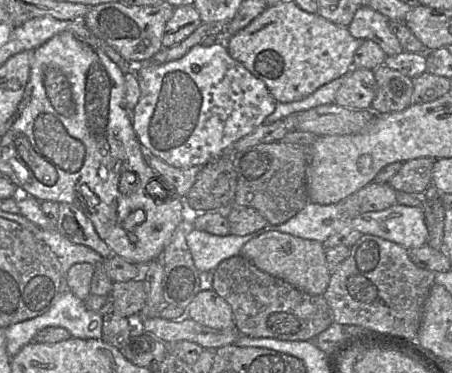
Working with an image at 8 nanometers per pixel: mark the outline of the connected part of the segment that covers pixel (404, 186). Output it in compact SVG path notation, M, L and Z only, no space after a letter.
M421 157L404 162L388 184L397 192L423 193L431 185L432 169L436 160Z

